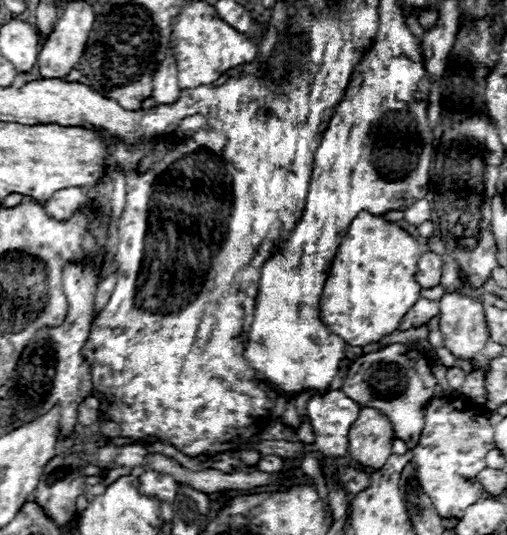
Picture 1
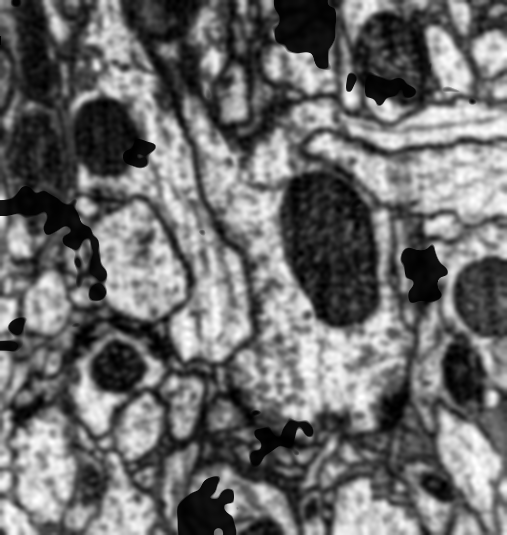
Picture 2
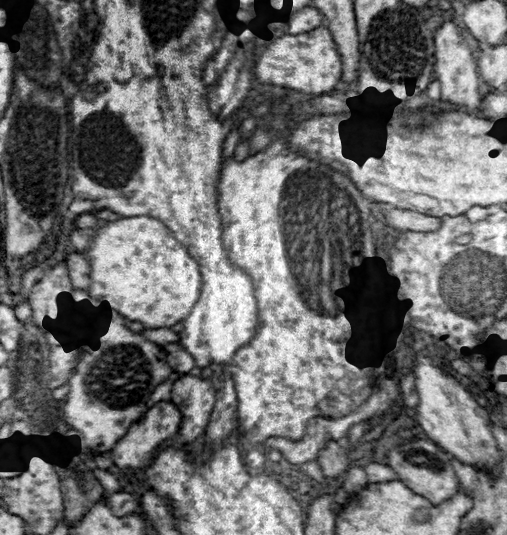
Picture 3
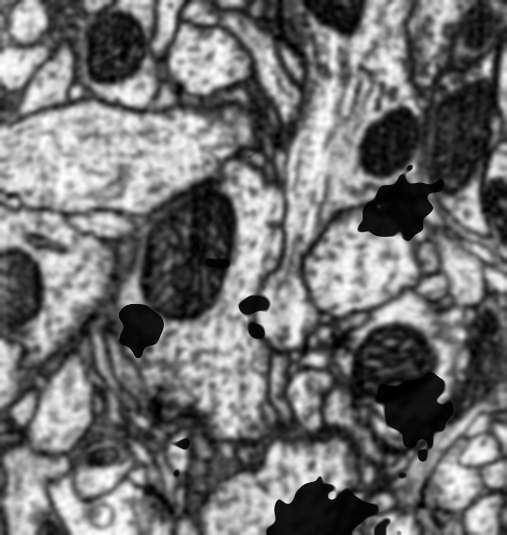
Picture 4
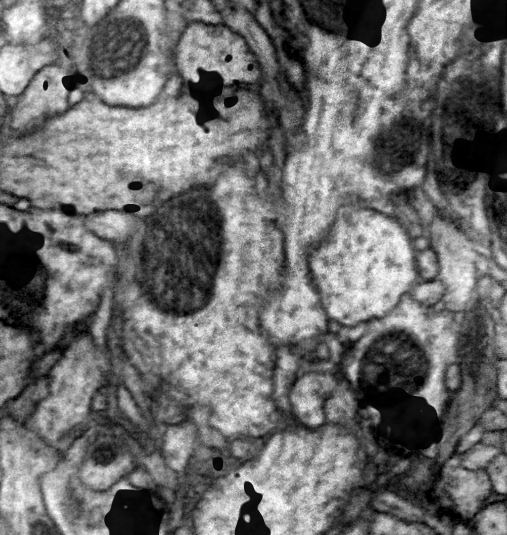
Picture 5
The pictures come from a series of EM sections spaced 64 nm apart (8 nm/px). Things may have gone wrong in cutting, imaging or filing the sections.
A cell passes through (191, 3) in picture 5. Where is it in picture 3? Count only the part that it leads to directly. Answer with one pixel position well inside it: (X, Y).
(307, 19)

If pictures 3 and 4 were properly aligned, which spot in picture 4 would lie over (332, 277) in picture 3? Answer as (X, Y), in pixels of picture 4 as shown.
(179, 286)

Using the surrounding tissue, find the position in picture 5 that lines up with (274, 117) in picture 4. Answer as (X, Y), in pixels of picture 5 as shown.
(274, 120)

